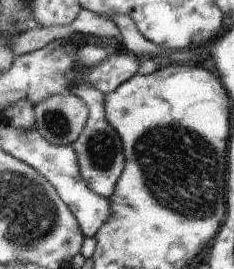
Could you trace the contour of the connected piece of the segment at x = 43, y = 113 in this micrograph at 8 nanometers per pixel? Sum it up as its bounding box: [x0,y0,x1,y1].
[34,91,89,145]

